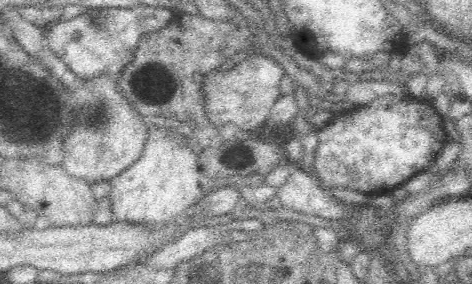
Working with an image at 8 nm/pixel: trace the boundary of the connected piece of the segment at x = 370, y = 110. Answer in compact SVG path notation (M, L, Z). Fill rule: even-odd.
M380 95L369 105L334 114L327 126L317 130L317 148L312 154L313 163L309 170L313 172L321 187L330 192L344 188L368 195L387 194L400 187L409 177L434 165L435 158L446 143L445 129L442 117L429 99L415 99L410 95Z

